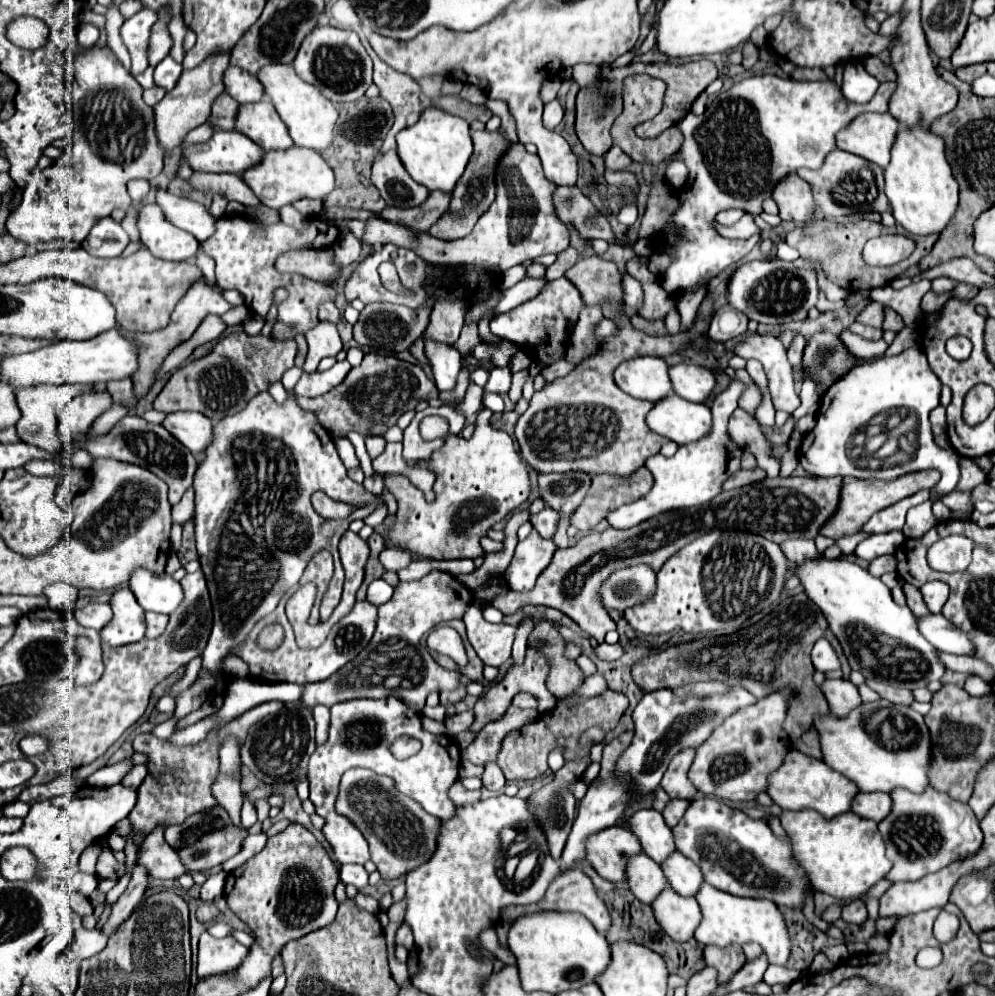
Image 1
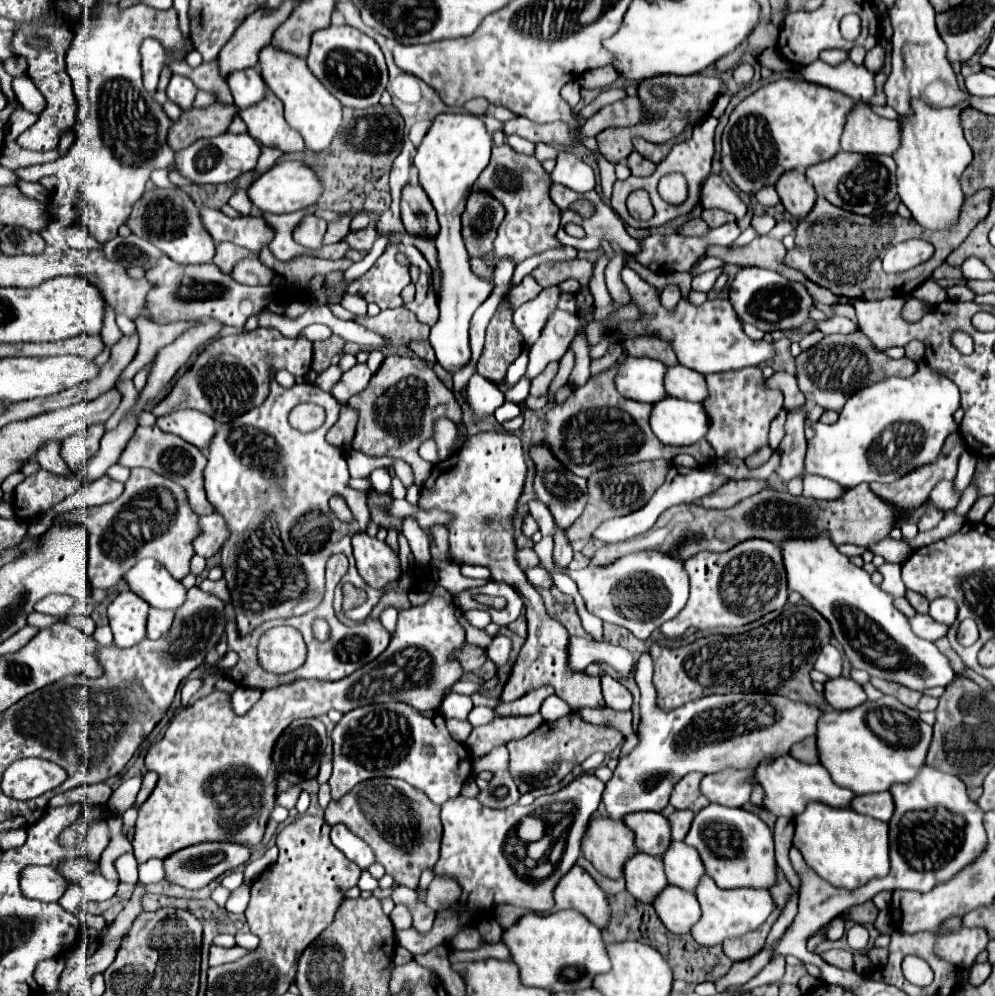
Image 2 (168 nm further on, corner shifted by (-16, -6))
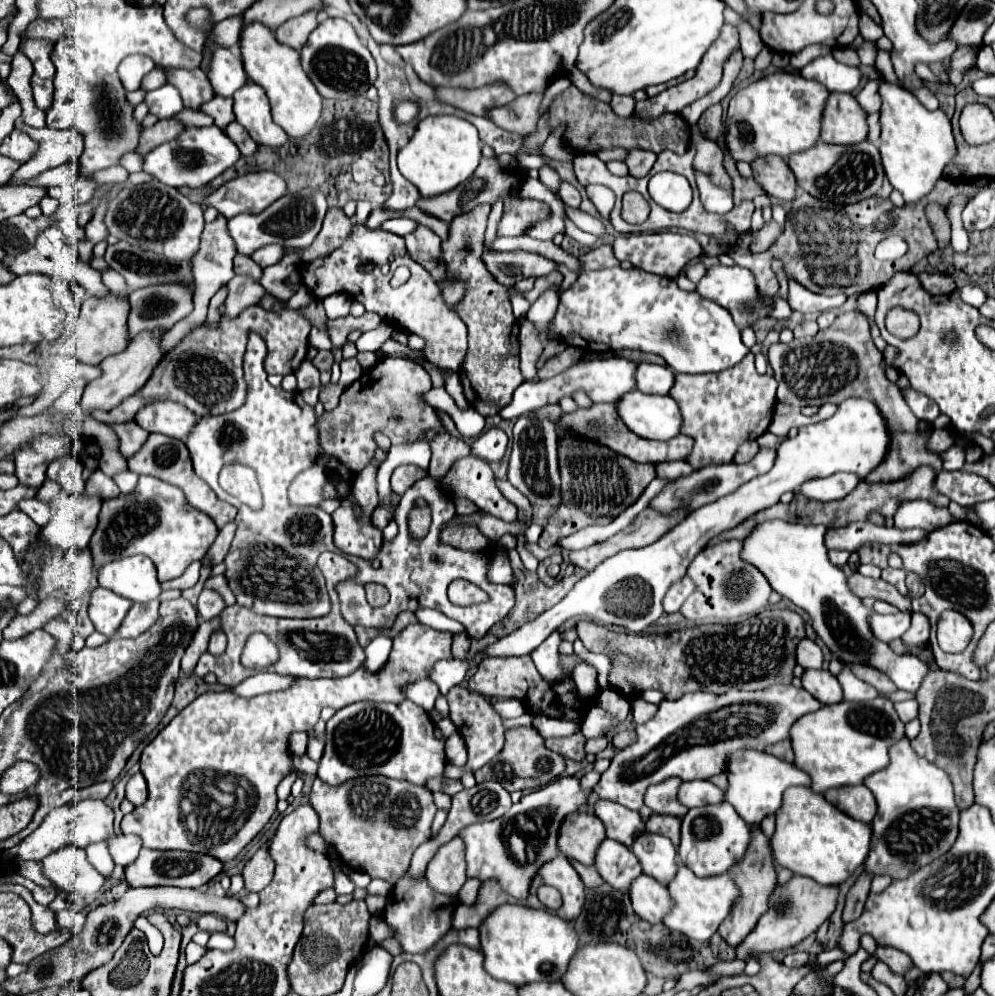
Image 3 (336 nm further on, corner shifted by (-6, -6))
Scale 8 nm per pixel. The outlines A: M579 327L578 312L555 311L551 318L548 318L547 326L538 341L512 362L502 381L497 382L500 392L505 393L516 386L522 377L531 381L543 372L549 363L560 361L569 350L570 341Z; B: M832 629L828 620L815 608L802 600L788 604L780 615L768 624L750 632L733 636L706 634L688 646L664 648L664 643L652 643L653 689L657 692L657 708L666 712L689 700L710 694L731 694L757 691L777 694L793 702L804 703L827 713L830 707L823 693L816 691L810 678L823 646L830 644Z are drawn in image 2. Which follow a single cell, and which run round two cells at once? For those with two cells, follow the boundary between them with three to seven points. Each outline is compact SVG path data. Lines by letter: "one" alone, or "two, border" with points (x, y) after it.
A: two, border (527, 348), (527, 364), (523, 376)
B: one

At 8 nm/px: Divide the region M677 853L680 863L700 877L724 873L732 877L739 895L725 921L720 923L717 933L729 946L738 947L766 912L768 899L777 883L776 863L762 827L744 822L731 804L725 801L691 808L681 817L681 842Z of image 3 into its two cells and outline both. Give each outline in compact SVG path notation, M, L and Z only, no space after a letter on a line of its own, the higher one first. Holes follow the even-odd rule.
M728 802L688 809L681 817L681 842L677 848L679 861L700 877L727 873L746 853L749 836L749 824Z
M752 824L749 827L750 840L746 853L727 872L732 877L734 885L738 888L739 895L735 898L725 921L720 923L720 927L717 930L717 933L722 935L724 941L731 947L738 947L758 923L760 916L766 912L768 899L777 883L776 863L773 859L771 847L769 847L769 839L766 837L765 832L762 831L760 824Z

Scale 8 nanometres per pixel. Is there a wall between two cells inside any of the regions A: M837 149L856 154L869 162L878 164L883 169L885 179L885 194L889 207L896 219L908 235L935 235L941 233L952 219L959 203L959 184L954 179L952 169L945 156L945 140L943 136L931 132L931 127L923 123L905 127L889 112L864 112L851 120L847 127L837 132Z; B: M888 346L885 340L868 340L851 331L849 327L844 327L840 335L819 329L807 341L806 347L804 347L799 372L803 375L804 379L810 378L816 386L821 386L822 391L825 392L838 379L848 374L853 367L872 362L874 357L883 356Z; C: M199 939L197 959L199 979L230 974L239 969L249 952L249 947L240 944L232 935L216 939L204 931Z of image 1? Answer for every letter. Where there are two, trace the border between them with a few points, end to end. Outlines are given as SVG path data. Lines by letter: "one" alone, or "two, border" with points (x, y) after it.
A: two, border (901, 125), (895, 133), (889, 152), (889, 161), (884, 169)
B: two, border (840, 335), (842, 343), (852, 354), (859, 358), (872, 359)
C: one

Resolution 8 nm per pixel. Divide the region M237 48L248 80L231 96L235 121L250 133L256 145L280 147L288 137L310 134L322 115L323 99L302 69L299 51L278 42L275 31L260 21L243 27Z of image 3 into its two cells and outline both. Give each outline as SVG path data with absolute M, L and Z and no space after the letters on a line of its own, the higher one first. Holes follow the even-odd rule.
M252 21L243 27L239 32L237 48L247 79L266 91L274 122L290 138L302 138L310 134L322 115L323 99L302 69L299 51L278 42L275 31L260 21Z
M247 80L231 97L235 121L250 133L256 145L280 147L287 142L289 136L274 122L266 91L261 86Z

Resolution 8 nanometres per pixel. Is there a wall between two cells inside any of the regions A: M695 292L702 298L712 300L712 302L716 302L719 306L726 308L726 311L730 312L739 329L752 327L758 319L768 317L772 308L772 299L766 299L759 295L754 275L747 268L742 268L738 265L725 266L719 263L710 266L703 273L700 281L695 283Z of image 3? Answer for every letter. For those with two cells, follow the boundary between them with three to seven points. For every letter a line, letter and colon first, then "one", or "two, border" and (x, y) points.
A: one

